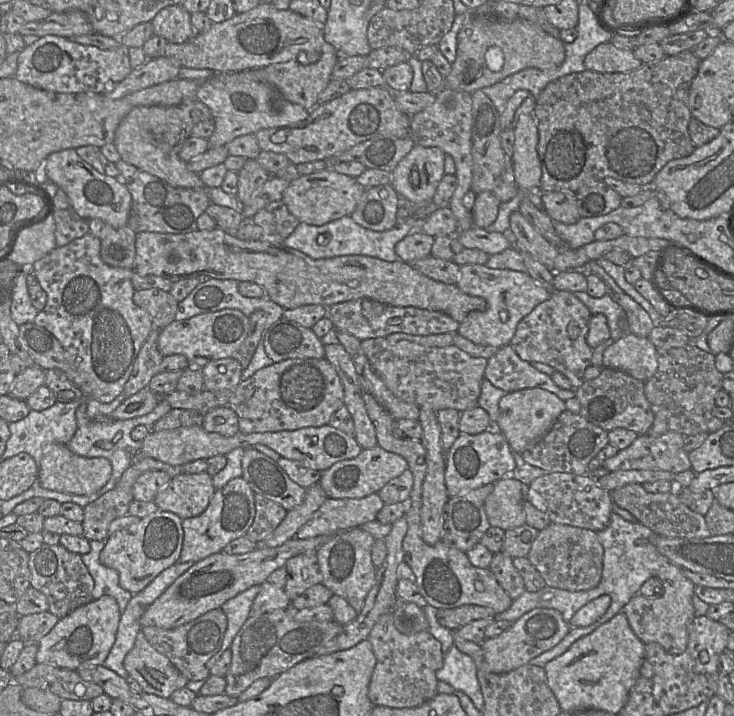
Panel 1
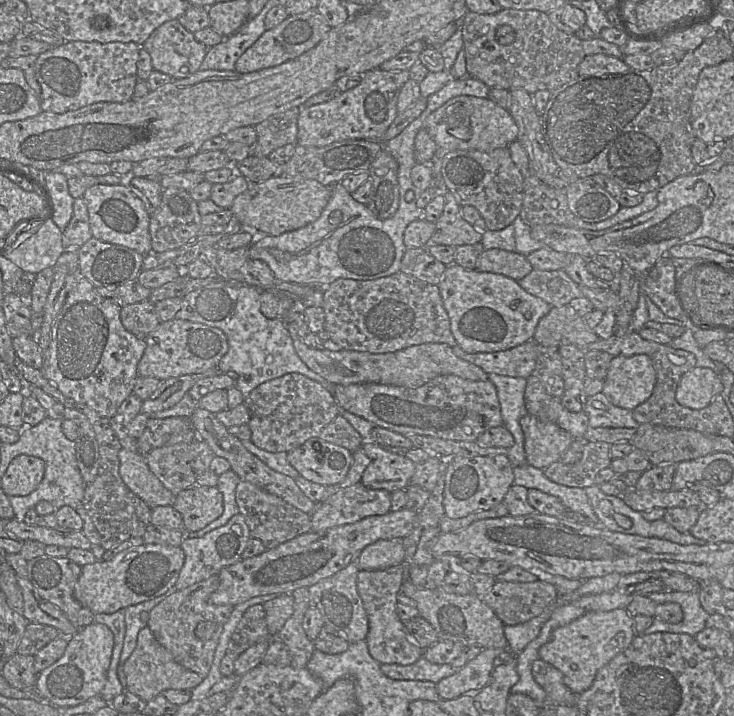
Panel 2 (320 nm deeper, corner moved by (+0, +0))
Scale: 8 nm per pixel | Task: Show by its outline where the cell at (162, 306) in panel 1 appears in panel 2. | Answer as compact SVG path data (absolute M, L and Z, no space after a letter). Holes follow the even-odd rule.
M149 300L122 307L120 319L127 331L143 340L161 323L155 304Z

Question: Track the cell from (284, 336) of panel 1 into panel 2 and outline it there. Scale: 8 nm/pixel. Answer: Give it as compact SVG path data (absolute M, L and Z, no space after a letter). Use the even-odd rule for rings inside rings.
M441 375L416 388L377 383L337 384L333 386L333 396L343 410L360 416L375 426L402 435L419 434L446 440L474 442L486 430L503 426L497 391L489 379L471 381L456 375Z

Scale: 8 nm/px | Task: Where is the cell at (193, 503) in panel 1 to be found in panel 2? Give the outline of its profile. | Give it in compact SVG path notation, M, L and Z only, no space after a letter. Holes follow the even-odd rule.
M194 484L175 495L172 506L182 515L184 532L194 532L221 516L223 495L217 486Z

